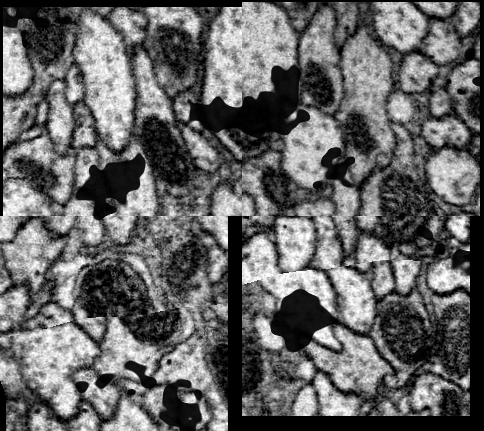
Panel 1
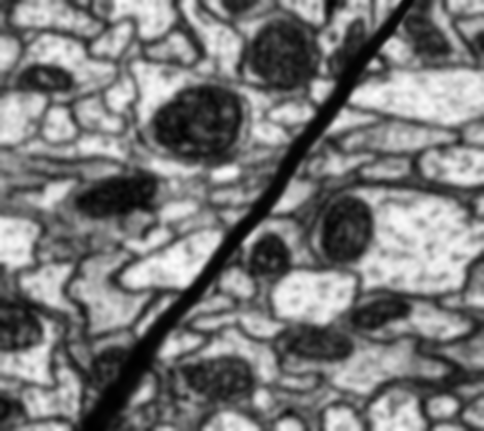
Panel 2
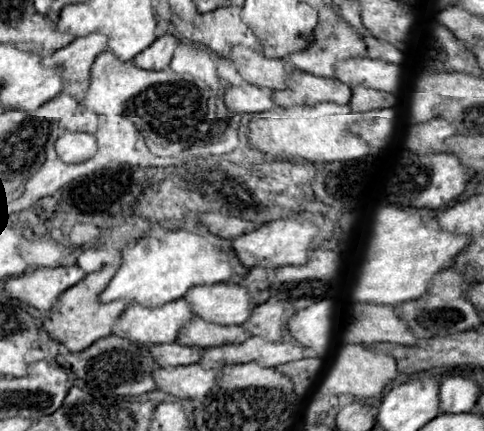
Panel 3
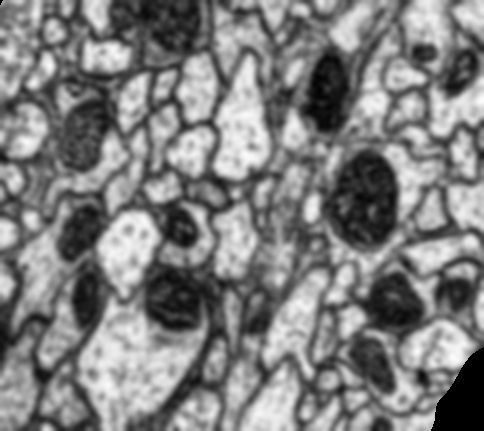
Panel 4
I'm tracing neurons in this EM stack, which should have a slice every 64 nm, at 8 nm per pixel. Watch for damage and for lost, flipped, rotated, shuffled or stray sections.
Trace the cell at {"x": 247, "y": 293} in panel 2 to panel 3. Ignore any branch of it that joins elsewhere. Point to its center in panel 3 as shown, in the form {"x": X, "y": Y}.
{"x": 265, "y": 322}

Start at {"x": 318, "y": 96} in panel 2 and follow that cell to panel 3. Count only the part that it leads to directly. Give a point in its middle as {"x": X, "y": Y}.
{"x": 255, "y": 68}

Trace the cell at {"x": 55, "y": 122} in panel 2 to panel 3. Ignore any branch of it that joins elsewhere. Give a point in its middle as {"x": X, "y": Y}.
{"x": 72, "y": 148}

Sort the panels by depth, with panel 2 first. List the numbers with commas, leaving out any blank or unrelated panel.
2, 4, 1, 3

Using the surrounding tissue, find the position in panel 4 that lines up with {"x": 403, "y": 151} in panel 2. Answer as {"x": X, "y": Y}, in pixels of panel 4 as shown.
{"x": 225, "y": 395}

